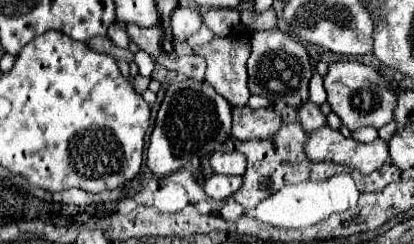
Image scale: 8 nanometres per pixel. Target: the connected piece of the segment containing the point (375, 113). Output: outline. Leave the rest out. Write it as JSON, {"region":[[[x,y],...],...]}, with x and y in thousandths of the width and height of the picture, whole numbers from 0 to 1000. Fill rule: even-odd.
{"region":[[[838,250],[800,258],[795,299],[785,307],[785,365],[804,463],[829,496],[829,512],[843,537],[862,537],[872,520],[920,529],[949,488],[959,389],[901,275],[872,258],[838,258]]]}

